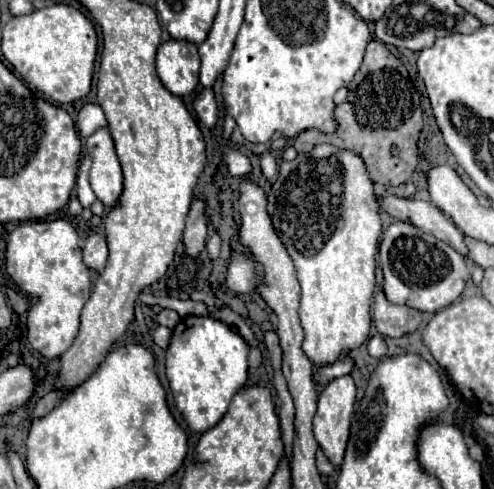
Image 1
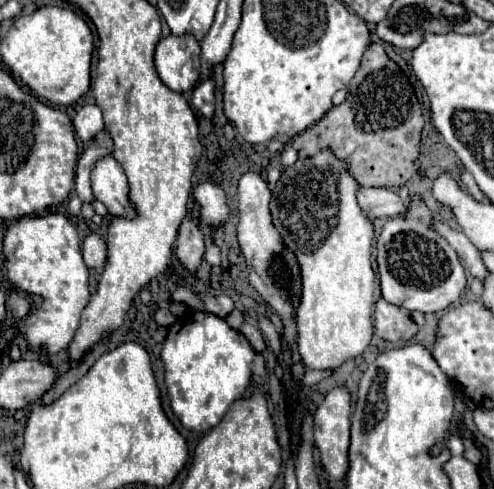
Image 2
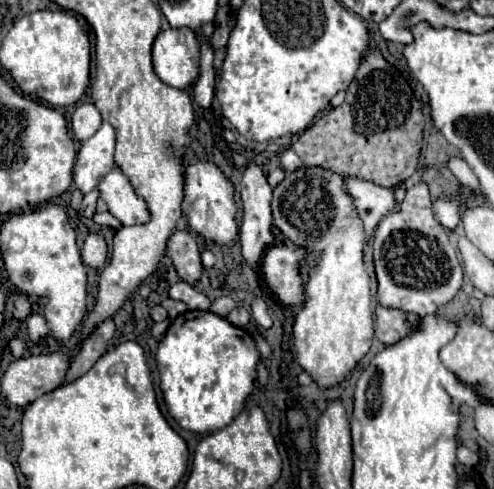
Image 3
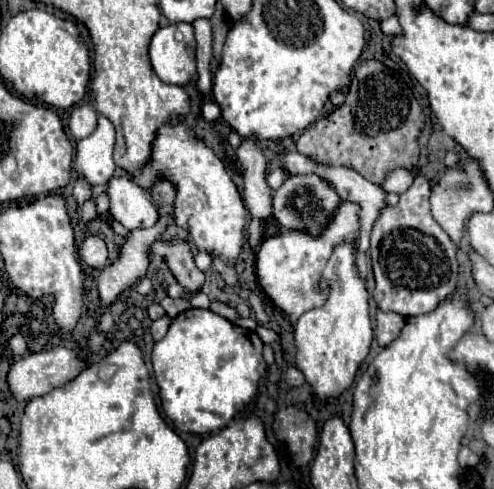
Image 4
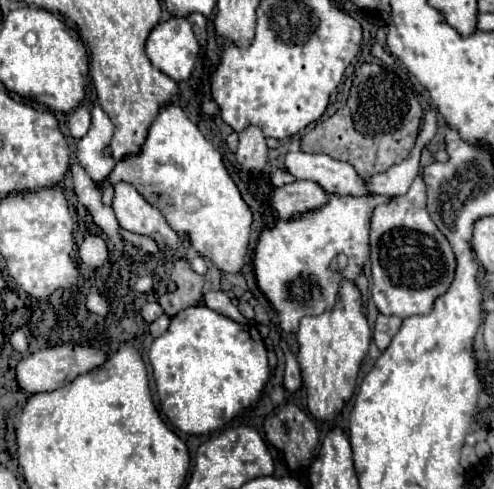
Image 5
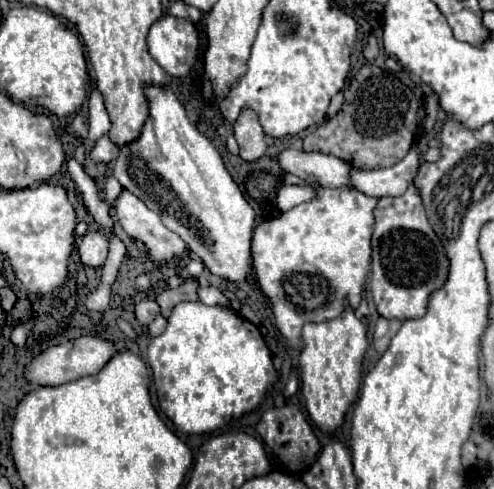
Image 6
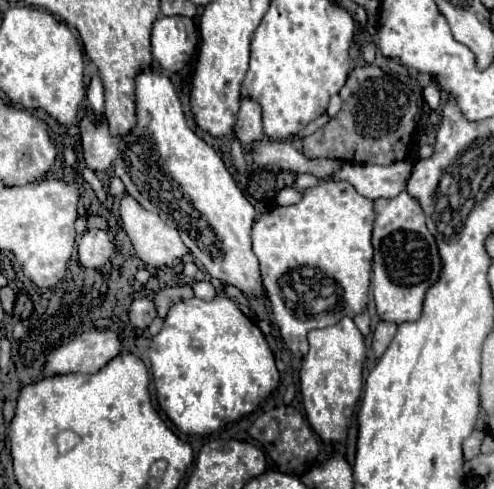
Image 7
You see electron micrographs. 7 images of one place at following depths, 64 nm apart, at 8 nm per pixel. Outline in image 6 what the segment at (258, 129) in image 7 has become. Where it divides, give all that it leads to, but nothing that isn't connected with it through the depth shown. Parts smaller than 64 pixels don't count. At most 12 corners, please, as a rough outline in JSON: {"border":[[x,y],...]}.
{"border":[[252,110],[234,124],[244,162],[266,154],[264,130]]}

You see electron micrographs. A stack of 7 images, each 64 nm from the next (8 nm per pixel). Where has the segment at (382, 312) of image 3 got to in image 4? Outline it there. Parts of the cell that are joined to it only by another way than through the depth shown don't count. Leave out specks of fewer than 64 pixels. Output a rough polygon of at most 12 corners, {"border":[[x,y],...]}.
{"border":[[378,310],[374,336],[388,346],[406,324],[396,312]]}

